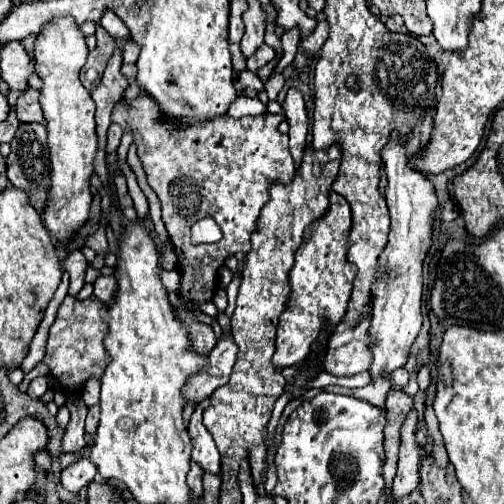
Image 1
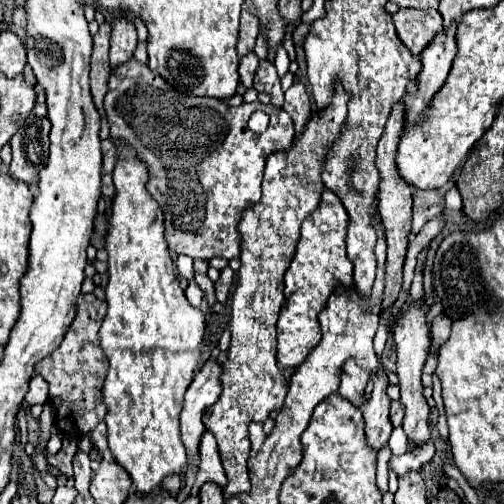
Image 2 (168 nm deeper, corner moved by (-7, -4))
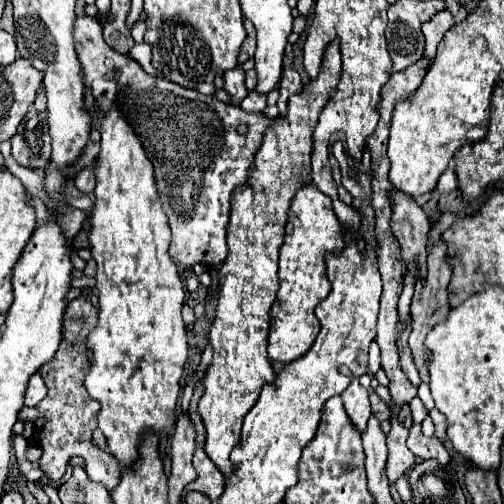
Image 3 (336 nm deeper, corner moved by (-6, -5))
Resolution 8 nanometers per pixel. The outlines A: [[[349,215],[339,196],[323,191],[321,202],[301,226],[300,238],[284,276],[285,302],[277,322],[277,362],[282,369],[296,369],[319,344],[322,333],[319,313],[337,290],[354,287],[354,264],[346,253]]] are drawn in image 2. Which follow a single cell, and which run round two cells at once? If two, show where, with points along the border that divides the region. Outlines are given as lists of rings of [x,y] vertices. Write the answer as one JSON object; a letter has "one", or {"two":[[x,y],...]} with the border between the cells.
{"A":"one"}

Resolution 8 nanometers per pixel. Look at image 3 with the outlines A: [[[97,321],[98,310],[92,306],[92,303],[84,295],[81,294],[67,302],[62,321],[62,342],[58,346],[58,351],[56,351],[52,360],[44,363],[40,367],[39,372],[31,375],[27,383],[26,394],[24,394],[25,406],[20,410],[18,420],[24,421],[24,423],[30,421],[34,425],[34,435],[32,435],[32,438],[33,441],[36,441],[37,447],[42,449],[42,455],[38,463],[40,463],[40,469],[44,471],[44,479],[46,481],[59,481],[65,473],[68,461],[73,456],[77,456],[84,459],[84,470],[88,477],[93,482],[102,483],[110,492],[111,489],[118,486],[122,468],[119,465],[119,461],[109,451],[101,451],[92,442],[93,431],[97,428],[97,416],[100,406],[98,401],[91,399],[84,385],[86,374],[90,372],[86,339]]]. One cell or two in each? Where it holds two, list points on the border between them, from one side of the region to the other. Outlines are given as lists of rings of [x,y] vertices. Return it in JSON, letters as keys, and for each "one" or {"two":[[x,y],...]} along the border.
{"A":{"two":[[39,372],[38,374],[45,384],[46,393],[37,404],[24,406]]}}

